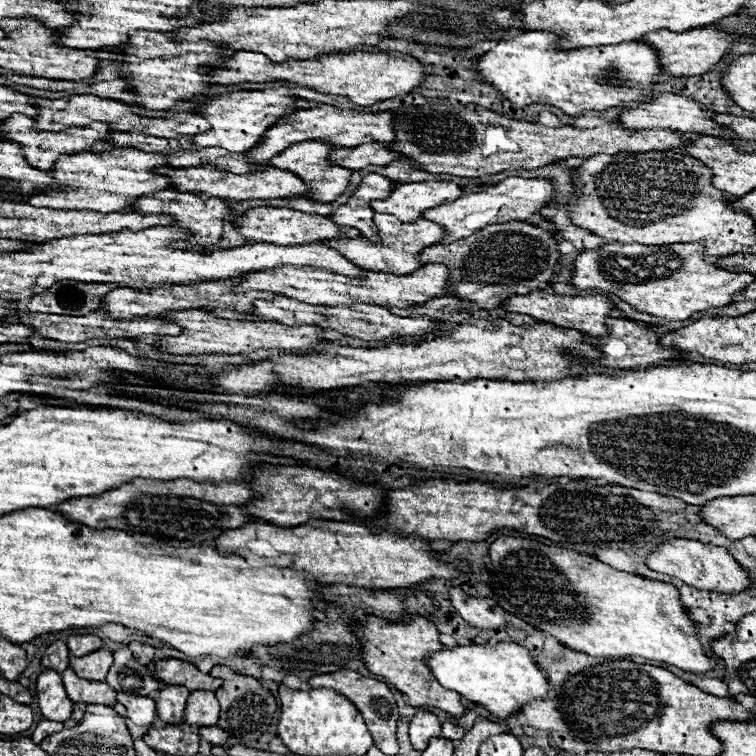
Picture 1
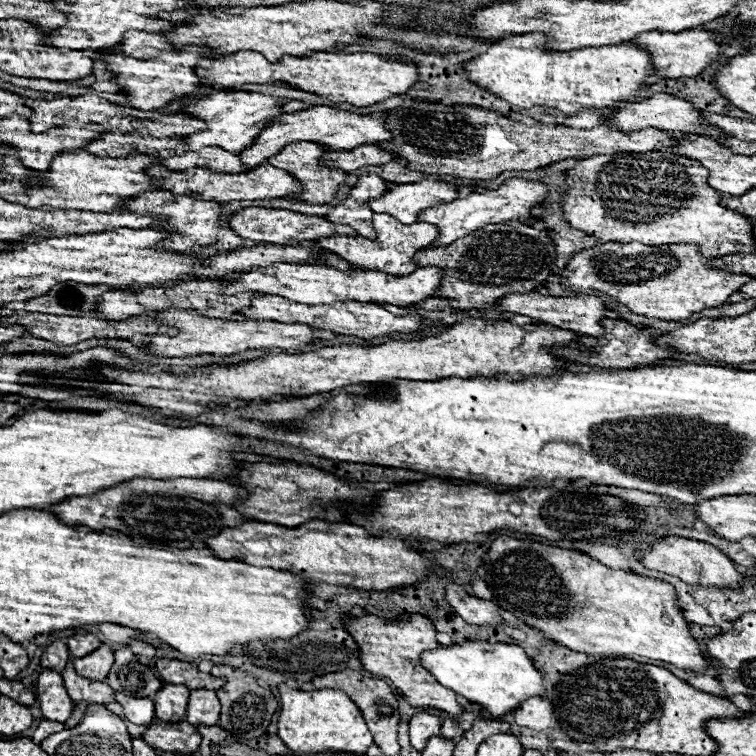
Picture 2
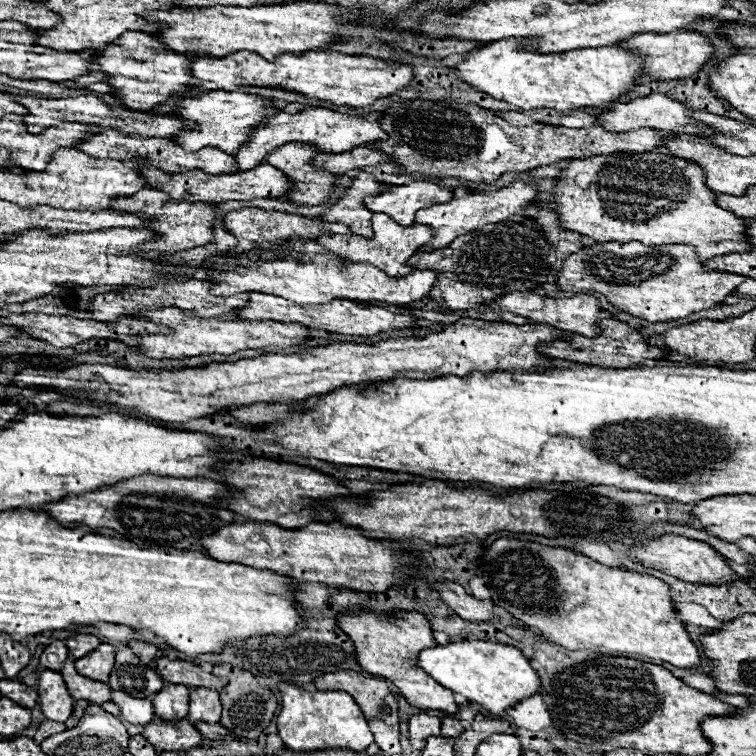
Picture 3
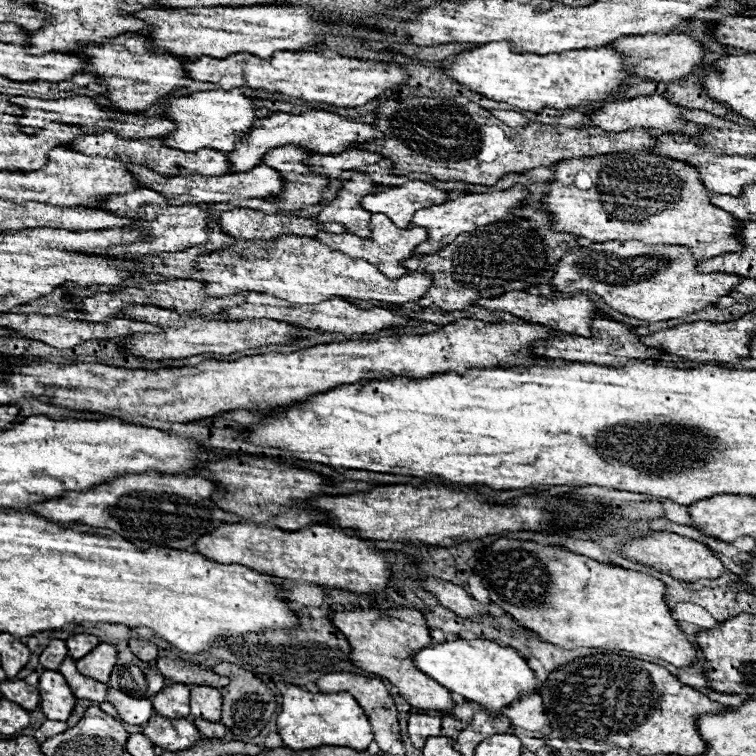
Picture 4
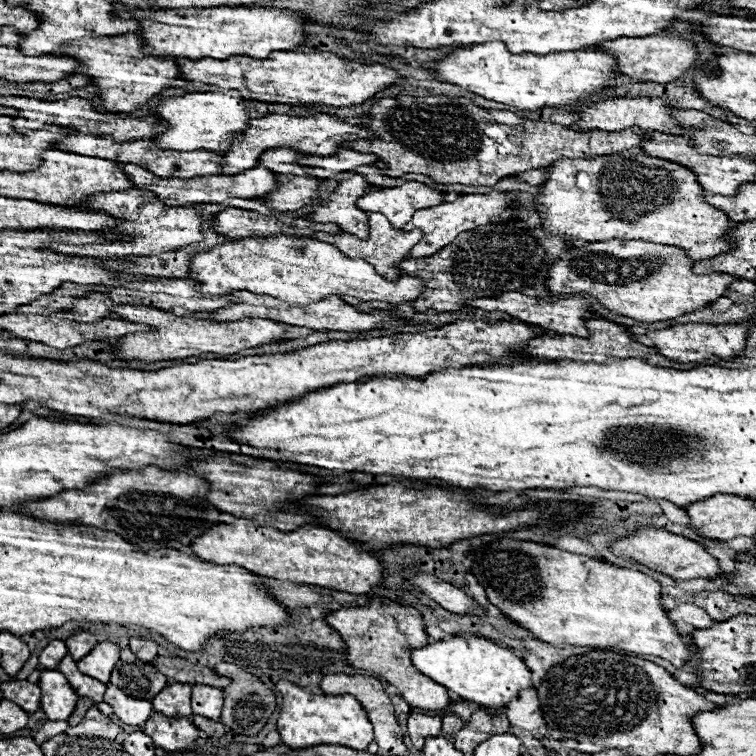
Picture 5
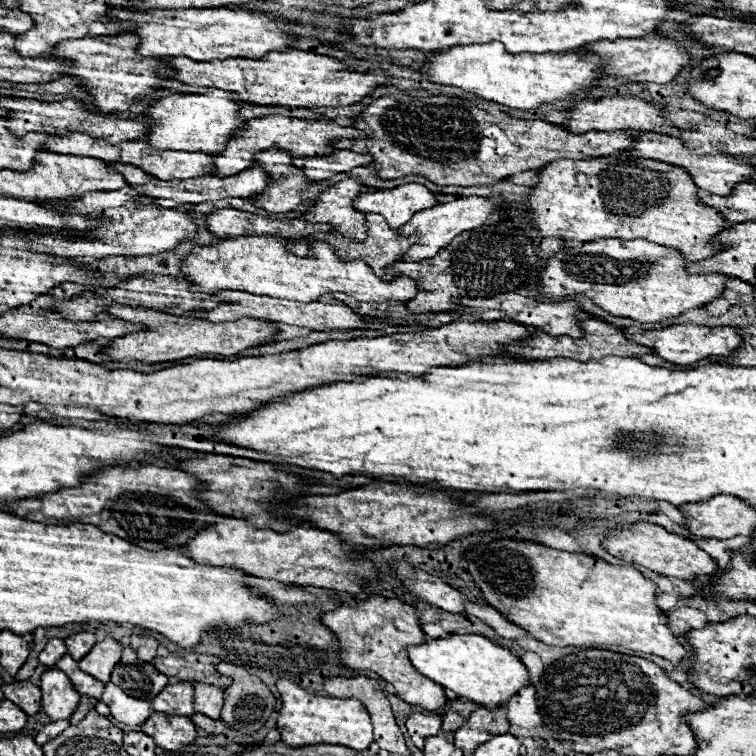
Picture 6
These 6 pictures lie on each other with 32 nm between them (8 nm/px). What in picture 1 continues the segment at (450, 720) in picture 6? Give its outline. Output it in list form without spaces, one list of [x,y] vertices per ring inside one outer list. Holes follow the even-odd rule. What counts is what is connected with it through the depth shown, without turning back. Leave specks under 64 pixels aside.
[[[444,722],[442,724],[442,738],[450,738],[450,740],[460,740],[464,736],[464,730],[452,722]]]

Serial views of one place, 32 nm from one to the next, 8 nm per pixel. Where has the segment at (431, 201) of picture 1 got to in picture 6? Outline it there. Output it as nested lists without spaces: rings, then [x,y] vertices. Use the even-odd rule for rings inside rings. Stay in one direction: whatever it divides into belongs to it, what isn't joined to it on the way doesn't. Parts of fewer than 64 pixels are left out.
[[[404,184],[392,190],[378,190],[378,192],[362,192],[358,200],[354,200],[354,208],[358,212],[376,212],[386,218],[390,228],[404,226],[414,212],[426,210],[436,206],[434,192],[426,190],[422,184]]]

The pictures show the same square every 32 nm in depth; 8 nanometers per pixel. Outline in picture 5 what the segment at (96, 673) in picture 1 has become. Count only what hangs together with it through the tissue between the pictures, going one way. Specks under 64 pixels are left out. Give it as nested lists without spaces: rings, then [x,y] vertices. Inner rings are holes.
[[[104,640],[104,642],[98,642],[98,648],[94,648],[90,656],[84,656],[82,660],[78,660],[78,668],[80,672],[108,684],[110,672],[118,660],[120,660],[118,644],[114,644],[112,640]]]

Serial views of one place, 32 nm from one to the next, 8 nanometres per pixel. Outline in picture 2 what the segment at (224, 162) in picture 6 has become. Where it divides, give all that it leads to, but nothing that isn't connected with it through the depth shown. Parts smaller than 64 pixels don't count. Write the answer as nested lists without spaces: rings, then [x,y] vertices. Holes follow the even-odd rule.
[[[314,106],[308,110],[294,112],[294,114],[282,114],[282,116],[278,116],[278,120],[274,120],[274,124],[270,124],[270,128],[262,130],[262,136],[258,136],[258,140],[254,140],[254,144],[250,144],[250,148],[246,148],[246,152],[240,152],[242,166],[256,168],[260,164],[264,164],[268,160],[268,156],[276,154],[278,150],[282,150],[282,146],[286,146],[290,142],[320,142],[326,150],[338,150],[338,152],[342,148],[356,148],[358,144],[386,142],[392,136],[384,128],[384,120],[386,120],[386,116],[370,118],[370,116],[360,116],[360,114],[352,114],[352,112],[340,112],[340,110],[328,108],[328,106]]]

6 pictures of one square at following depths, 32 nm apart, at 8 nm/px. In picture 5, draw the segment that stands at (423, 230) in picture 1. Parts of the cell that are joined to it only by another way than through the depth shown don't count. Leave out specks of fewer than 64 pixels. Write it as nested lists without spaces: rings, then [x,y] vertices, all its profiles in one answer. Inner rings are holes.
[[[370,214],[370,216],[368,216],[368,226],[370,226],[370,236],[368,236],[368,240],[358,240],[356,236],[348,236],[348,234],[326,234],[326,232],[314,234],[314,240],[328,242],[328,244],[336,246],[342,254],[346,254],[346,256],[350,256],[350,258],[362,258],[362,260],[366,260],[368,264],[372,264],[374,270],[378,270],[380,276],[384,276],[386,280],[396,280],[396,278],[402,274],[402,272],[396,268],[396,264],[406,258],[406,254],[410,252],[410,248],[412,248],[414,244],[418,244],[418,240],[422,238],[422,234],[420,234],[418,230],[400,232],[400,230],[392,228],[384,214]]]

